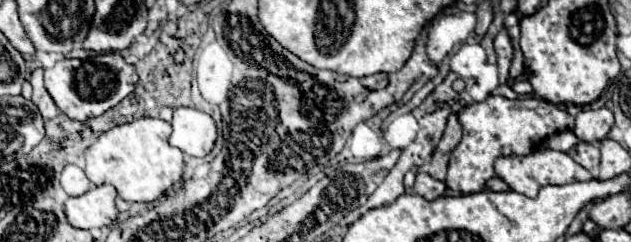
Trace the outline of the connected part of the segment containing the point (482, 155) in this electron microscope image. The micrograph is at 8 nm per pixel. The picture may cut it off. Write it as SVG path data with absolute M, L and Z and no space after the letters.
M489 95L483 103L473 103L459 113L459 123L463 125L463 139L451 153L451 165L447 169L447 187L457 193L477 193L485 189L485 181L497 177L493 163L499 155L529 153L537 149L545 137L573 129L575 119L559 105L545 99L505 99L499 95Z

